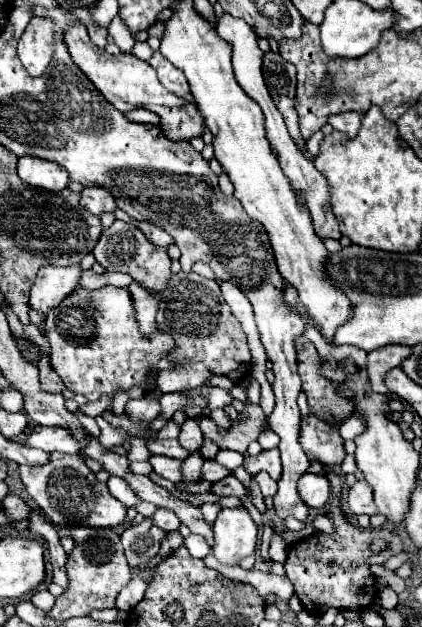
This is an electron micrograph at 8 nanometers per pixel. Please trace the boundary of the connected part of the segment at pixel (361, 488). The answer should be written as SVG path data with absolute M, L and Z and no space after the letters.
M354 483L348 491L346 491L346 503L348 503L348 509L350 513L354 515L360 515L360 513L366 513L366 515L374 515L376 513L376 507L372 503L372 489L368 487L368 483Z

